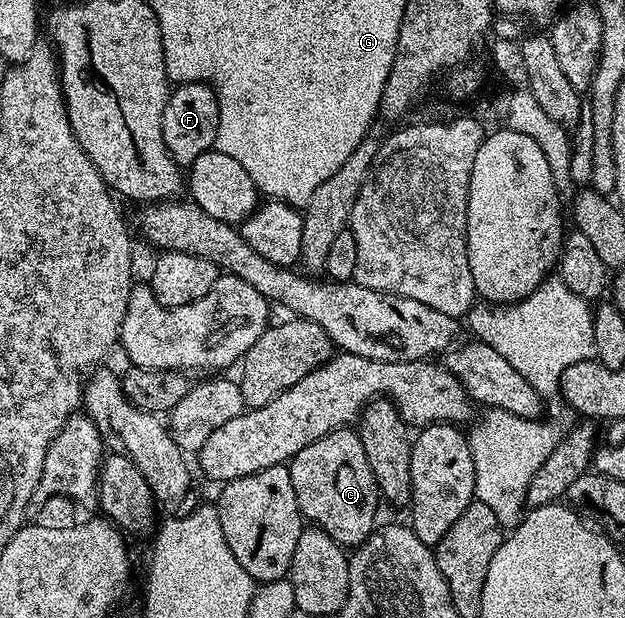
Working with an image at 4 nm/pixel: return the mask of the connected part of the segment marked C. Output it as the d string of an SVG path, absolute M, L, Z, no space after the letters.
M338 429L319 437L319 441L307 445L307 449L299 449L287 466L301 514L312 526L326 531L346 549L360 547L373 534L379 492L356 430Z

